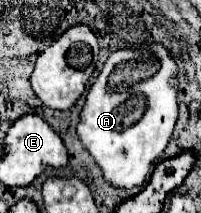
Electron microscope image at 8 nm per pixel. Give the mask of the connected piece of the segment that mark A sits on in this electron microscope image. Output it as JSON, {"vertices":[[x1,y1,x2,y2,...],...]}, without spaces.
{"vertices":[[153,42,139,52,129,48,117,50,107,58,101,74,87,92,77,134,101,166,109,184,133,188,145,182,173,136,179,116,177,92,177,64,161,42]]}

